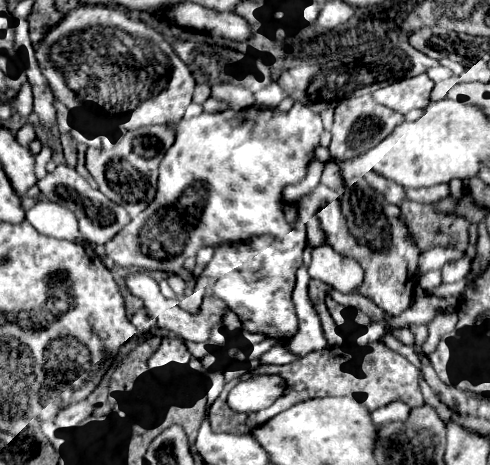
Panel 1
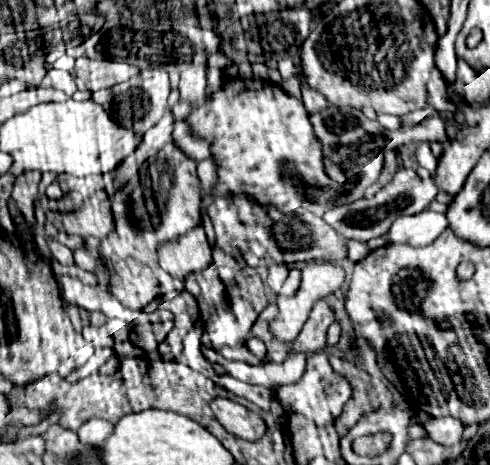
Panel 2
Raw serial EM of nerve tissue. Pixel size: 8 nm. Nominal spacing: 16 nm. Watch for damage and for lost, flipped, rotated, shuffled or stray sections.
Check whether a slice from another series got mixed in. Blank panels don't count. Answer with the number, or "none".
none

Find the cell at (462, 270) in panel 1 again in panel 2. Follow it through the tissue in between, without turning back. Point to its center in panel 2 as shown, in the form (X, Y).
(58, 252)

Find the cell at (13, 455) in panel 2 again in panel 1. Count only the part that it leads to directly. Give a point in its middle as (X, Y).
(467, 454)

